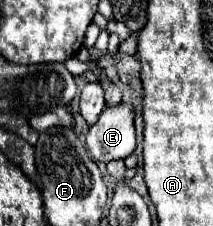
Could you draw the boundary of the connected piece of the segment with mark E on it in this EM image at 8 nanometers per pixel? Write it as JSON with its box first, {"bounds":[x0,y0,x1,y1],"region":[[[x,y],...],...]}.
{"bounds":[86,103,136,161],"region":[[[120,103],[118,107],[104,109],[100,119],[90,127],[86,145],[94,161],[126,159],[136,147],[134,111]]]}

